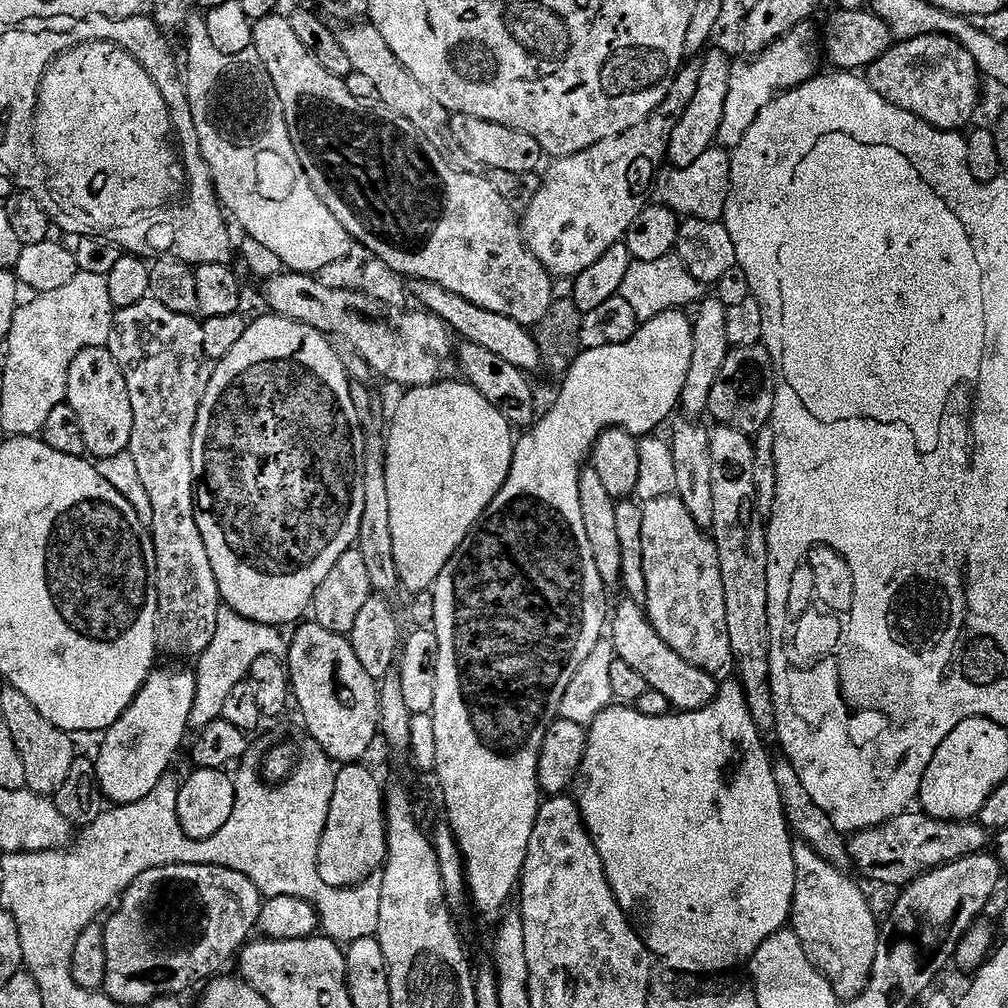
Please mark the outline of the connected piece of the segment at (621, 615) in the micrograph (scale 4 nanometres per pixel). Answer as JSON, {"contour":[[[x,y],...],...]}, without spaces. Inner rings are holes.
{"contour":[[[627,598],[621,601],[616,613],[614,608],[610,616],[610,639],[618,659],[626,662],[626,666],[631,666],[633,670],[638,670],[638,674],[646,678],[649,689],[668,698],[673,709],[681,712],[702,711],[717,694],[717,677],[713,673],[703,672],[701,668],[695,668],[678,654],[674,654],[674,650],[670,650],[666,642],[662,642],[662,638],[648,621],[647,611],[641,605]]]}

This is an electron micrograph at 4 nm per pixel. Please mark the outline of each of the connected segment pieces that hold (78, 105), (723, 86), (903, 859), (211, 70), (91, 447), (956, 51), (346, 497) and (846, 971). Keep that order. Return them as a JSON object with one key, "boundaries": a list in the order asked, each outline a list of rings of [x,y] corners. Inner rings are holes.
{"boundaries":[[[[91,40],[89,44],[80,44],[69,52],[55,57],[48,65],[44,78],[40,84],[40,97],[36,103],[36,151],[40,154],[41,164],[52,171],[54,186],[62,194],[64,200],[68,200],[72,206],[80,208],[94,222],[100,222],[104,226],[126,226],[126,224],[136,224],[138,216],[142,212],[152,210],[158,204],[166,204],[166,200],[174,202],[179,197],[178,194],[181,195],[185,191],[187,172],[185,172],[181,157],[174,147],[172,113],[166,98],[162,98],[162,90],[158,90],[154,78],[150,78],[150,74],[146,74],[143,63],[137,57],[135,60],[126,49],[119,48],[112,40]]],[[[714,48],[703,53],[702,78],[698,81],[698,91],[694,93],[694,102],[686,106],[686,114],[682,114],[678,126],[674,126],[674,134],[670,134],[667,159],[671,167],[694,166],[694,162],[698,162],[698,158],[702,158],[702,154],[706,154],[706,150],[710,150],[716,143],[716,135],[725,113],[726,96],[730,89],[733,61],[728,60],[727,54],[722,49]]],[[[909,810],[877,828],[857,832],[847,841],[851,867],[857,868],[868,880],[876,884],[907,886],[918,876],[967,856],[979,856],[990,844],[989,829],[975,819],[936,820],[920,810]]],[[[193,10],[186,25],[186,83],[190,110],[194,114],[194,126],[198,130],[198,142],[202,146],[202,158],[212,175],[216,197],[230,213],[231,219],[236,219],[244,227],[243,235],[254,238],[254,242],[262,242],[262,246],[267,246],[273,254],[278,254],[287,271],[320,274],[323,268],[328,268],[351,254],[352,248],[354,249],[352,235],[312,189],[310,178],[300,161],[297,141],[290,138],[278,90],[274,90],[270,70],[266,70],[262,58],[258,58],[255,50],[233,56],[222,54],[222,50],[214,50],[214,42],[210,42],[210,34],[206,34],[204,18],[203,11]]],[[[107,346],[103,348],[87,348],[74,358],[70,366],[68,379],[68,398],[66,401],[78,414],[78,423],[82,425],[82,438],[86,438],[86,453],[97,461],[109,460],[118,454],[128,451],[130,438],[134,434],[134,410],[130,410],[130,390],[126,390],[126,378],[122,378],[122,370],[118,362],[114,362],[114,354],[110,354]]],[[[935,32],[893,43],[874,63],[868,65],[866,79],[870,87],[886,98],[886,102],[943,132],[967,129],[980,108],[980,68],[970,50],[963,48],[948,34]]],[[[267,315],[258,317],[256,321],[253,319],[234,350],[230,350],[230,354],[226,354],[226,358],[213,367],[210,386],[202,398],[198,422],[194,426],[192,461],[196,479],[198,534],[202,534],[202,542],[206,542],[206,554],[210,554],[210,566],[214,566],[221,601],[259,624],[285,626],[295,625],[301,619],[299,616],[311,609],[318,586],[326,582],[326,574],[334,570],[334,562],[338,562],[338,558],[342,558],[342,554],[349,552],[356,543],[358,526],[362,526],[362,502],[366,502],[366,494],[362,491],[362,456],[358,450],[365,447],[366,433],[359,425],[357,411],[350,398],[351,379],[333,341],[325,333],[299,324],[296,320]]],[[[797,843],[793,847],[792,853],[796,867],[796,889],[790,917],[791,931],[795,932],[802,942],[809,960],[828,979],[834,994],[844,1002],[858,998],[858,994],[862,994],[862,990],[866,990],[866,982],[874,970],[874,954],[878,954],[881,925],[878,920],[876,924],[876,916],[872,913],[872,908],[868,905],[863,890],[850,877],[844,876],[848,874],[821,858],[805,843]]]]}

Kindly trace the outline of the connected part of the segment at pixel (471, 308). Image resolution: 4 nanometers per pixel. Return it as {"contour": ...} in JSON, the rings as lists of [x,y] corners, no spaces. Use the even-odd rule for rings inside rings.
{"contour":[[[417,280],[411,285],[410,292],[416,295],[421,309],[431,312],[443,324],[447,324],[453,333],[464,335],[469,344],[482,346],[482,350],[490,350],[490,354],[498,354],[510,366],[518,366],[521,372],[532,374],[535,368],[541,367],[535,335],[525,325],[514,322],[514,318],[506,318],[506,314],[494,314],[494,310],[482,310],[482,306],[474,306],[474,302],[466,302],[458,294],[450,294],[442,286],[432,284],[428,280]]]}

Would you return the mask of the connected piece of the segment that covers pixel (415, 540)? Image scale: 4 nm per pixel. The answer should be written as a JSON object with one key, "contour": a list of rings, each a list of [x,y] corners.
{"contour":[[[437,382],[421,388],[405,391],[404,401],[396,408],[396,417],[392,420],[392,429],[386,435],[384,461],[386,462],[386,491],[390,494],[390,534],[394,534],[394,562],[398,562],[400,588],[408,594],[427,592],[435,585],[442,570],[452,561],[452,555],[462,546],[462,542],[472,533],[472,527],[480,523],[480,515],[490,506],[492,499],[502,490],[512,465],[512,450],[514,447],[514,429],[504,413],[495,408],[489,400],[482,398],[478,390],[467,382],[460,384],[444,384]]]}

